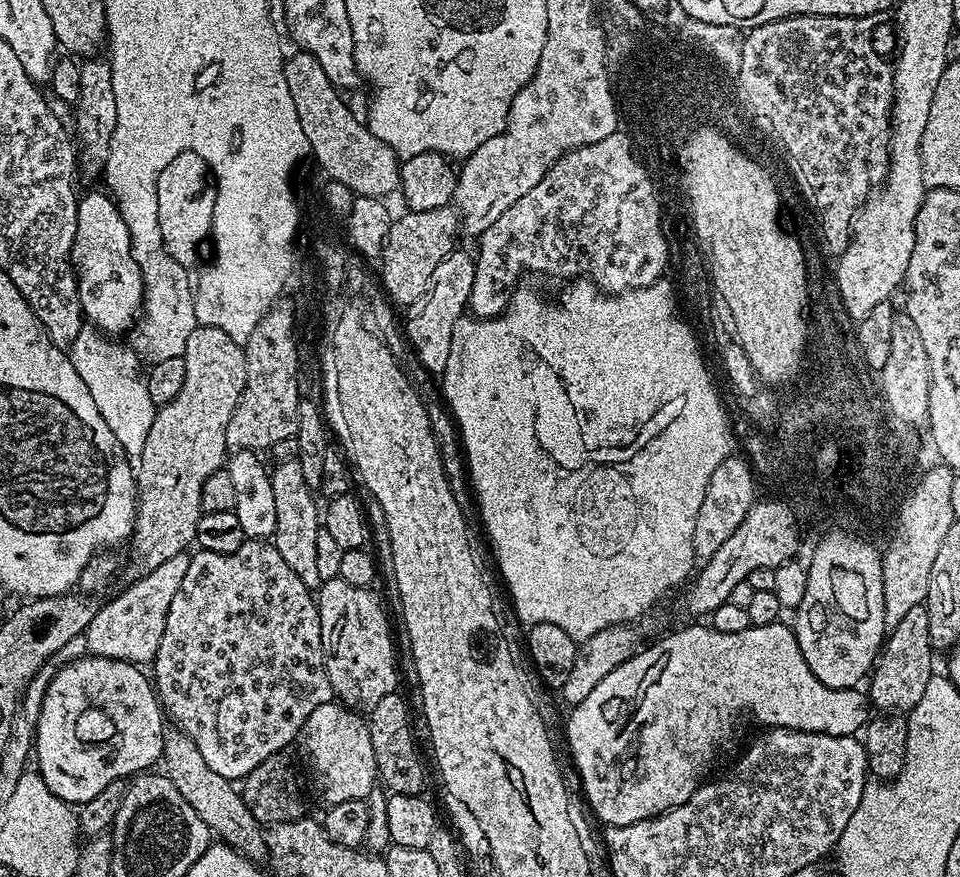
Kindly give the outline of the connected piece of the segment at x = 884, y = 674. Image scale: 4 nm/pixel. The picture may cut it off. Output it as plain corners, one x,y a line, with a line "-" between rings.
924,604
914,606
902,617
902,622
887,633
879,657
870,673
872,685
866,688
873,709
884,714
907,714
926,690
926,682
934,674
932,668
934,649
930,642
930,618

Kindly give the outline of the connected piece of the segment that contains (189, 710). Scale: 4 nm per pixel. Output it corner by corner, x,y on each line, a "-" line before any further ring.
245,539
244,544
238,546
238,550
234,550
230,554
214,554
213,552
205,552
203,550
196,550
191,553
188,569
186,570
186,578
182,578
182,586
178,586
178,594
174,594
174,602
170,602
170,614
166,614
166,630
162,630
162,642
158,646
154,661
154,669
155,668
156,676
154,675
154,687
156,694
160,697
160,703
166,709
171,723
179,728
181,732
185,732
194,742
194,746
198,746
198,751
202,754
202,759
206,761
206,766
210,766
210,770
215,770
216,773
222,774
222,778
233,782
243,781
244,777
250,774
250,770
254,770
254,766
266,762
266,758
283,753
285,749
287,749
284,747
286,747
295,736
297,739
297,737
303,733
304,723
308,721
310,714
314,714
314,710
318,710
318,706
327,704
333,699
330,678
326,674
326,666
324,665
324,643
322,642
322,626
320,625
320,610
317,597
314,595
313,589
308,588
306,582
302,582
302,578
298,578
298,574
294,574
294,570
290,570
290,566
288,566
285,559
282,558
282,554
278,554
275,543
269,542
268,540

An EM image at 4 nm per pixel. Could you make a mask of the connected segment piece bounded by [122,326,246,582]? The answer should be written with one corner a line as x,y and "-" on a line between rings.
214,326
196,327
194,334
190,334
190,339
186,342
183,358
186,362
186,382
182,384
182,390
178,392
178,398
174,398
168,404
161,404
157,407
156,417
146,437
146,444
142,447
138,463
134,468
136,474
136,523
132,527
132,535
130,537
132,561
126,564
122,572
122,576
126,578
125,581
128,582
140,580
143,576
150,575
154,570
158,570
158,566
162,566
162,562
170,562
170,558
174,558
180,552
188,552
193,547
196,531
198,530
198,522
204,512
202,488
206,486
206,480
210,478
210,474
214,474
219,468
225,467
226,453
229,451
226,446
226,426
230,426
230,418
234,418
234,410
238,406
246,386
246,358
244,357
242,345
234,342
234,338
230,338
230,334
225,334
224,331
218,330

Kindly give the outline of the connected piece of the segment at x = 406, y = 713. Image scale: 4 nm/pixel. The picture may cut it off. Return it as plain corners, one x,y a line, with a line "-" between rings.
399,691
386,694
378,706
374,706
367,717
370,730
370,742
374,746
374,758
378,780
389,793
410,794
419,796
425,790
428,772
424,769
424,756
416,745
416,732
412,729
412,712

